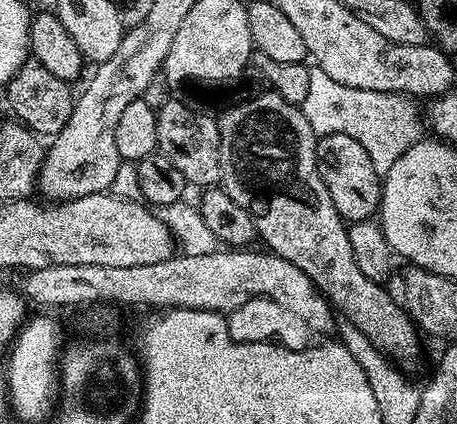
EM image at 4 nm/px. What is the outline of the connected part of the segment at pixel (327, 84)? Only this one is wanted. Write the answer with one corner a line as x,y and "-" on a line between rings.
317,66
311,67
308,79
308,95
300,107
315,136
348,134
348,138
356,138
356,142
368,150
368,158
372,158
379,176
385,178
388,170
392,170
392,162
420,139
418,108
414,105
417,103
411,97
400,92
356,90
352,86
343,86
328,78
328,74

